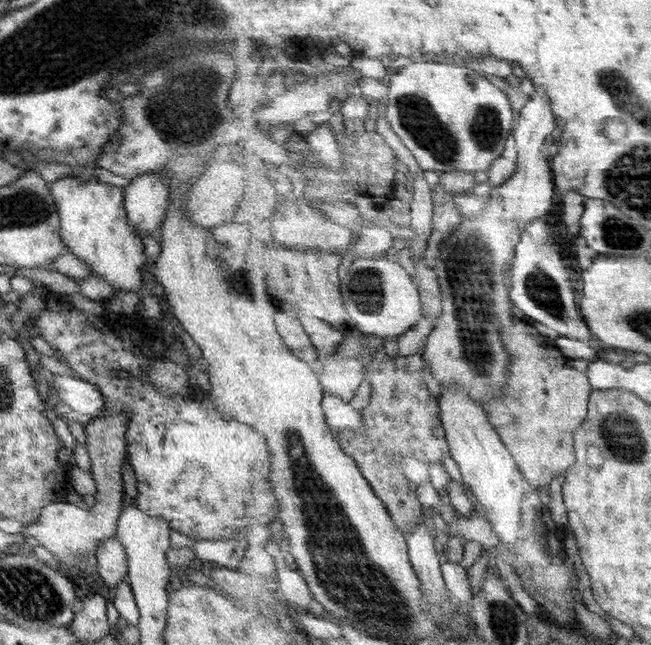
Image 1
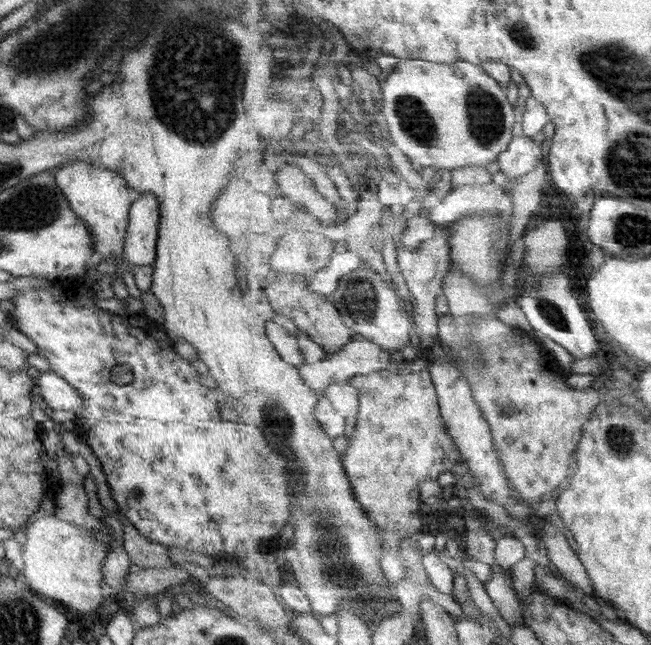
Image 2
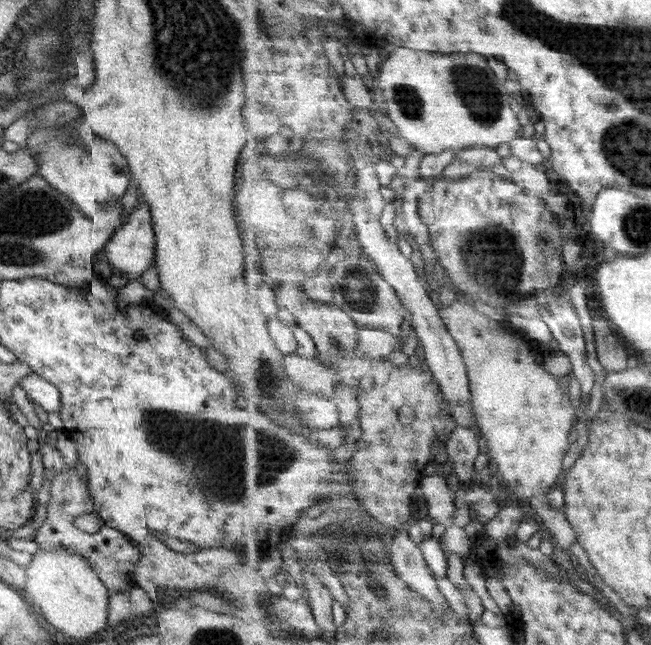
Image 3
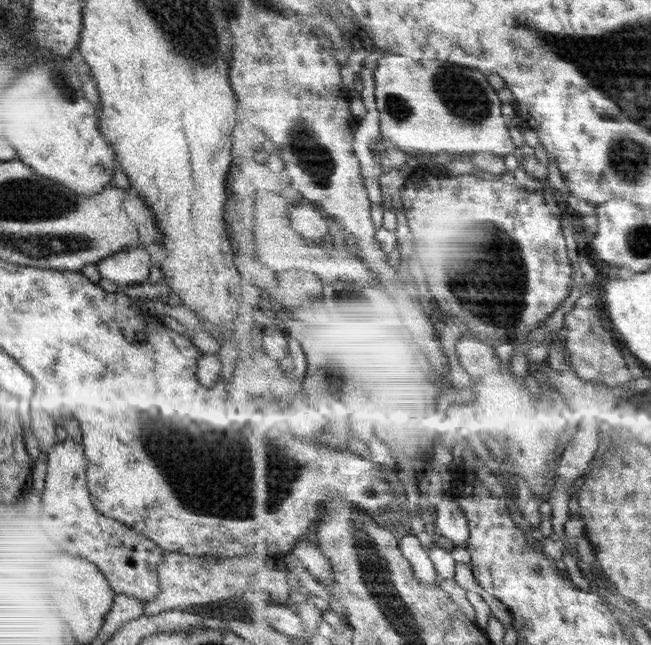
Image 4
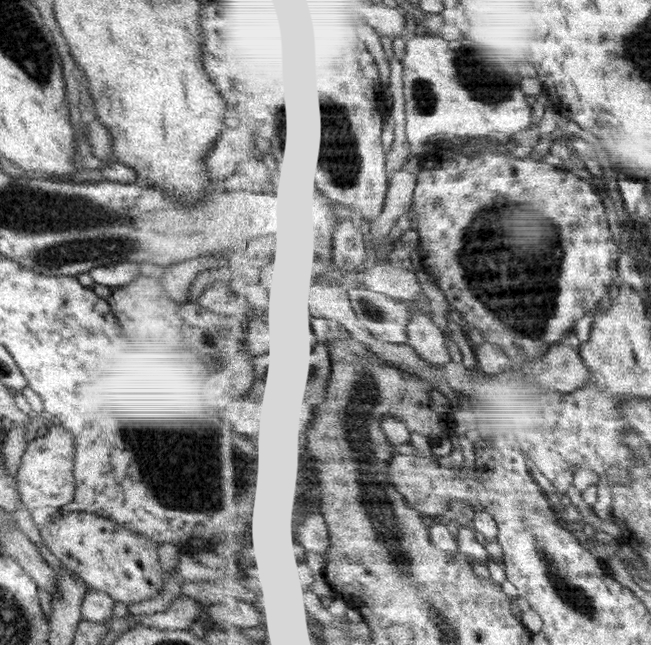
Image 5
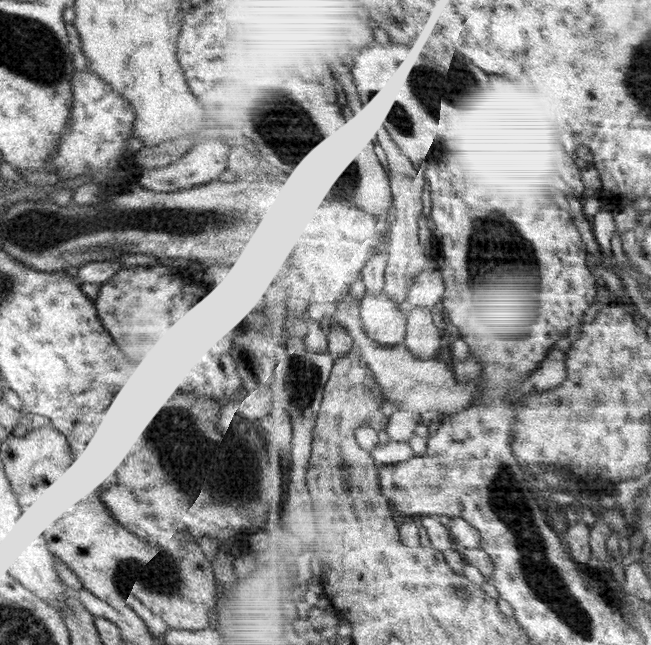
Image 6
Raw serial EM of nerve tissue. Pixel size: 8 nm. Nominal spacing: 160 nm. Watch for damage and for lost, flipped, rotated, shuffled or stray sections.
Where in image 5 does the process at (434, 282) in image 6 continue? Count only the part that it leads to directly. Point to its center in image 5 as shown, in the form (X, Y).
(387, 280)

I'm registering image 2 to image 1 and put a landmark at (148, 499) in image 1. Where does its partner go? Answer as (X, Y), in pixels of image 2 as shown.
(145, 507)

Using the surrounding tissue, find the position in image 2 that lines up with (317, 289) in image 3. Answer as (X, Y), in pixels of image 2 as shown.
(319, 300)

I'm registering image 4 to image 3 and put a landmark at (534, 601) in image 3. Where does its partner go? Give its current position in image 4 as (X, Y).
(543, 612)

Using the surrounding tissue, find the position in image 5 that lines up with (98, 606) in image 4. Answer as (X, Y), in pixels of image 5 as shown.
(75, 594)

